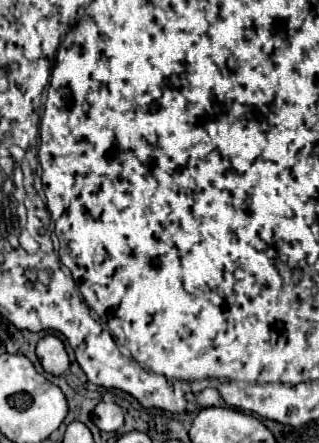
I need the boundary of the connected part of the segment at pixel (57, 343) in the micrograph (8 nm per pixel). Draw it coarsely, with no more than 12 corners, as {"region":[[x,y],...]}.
{"region":[[53,334],[37,342],[43,370],[61,376],[69,368],[63,342]]}

